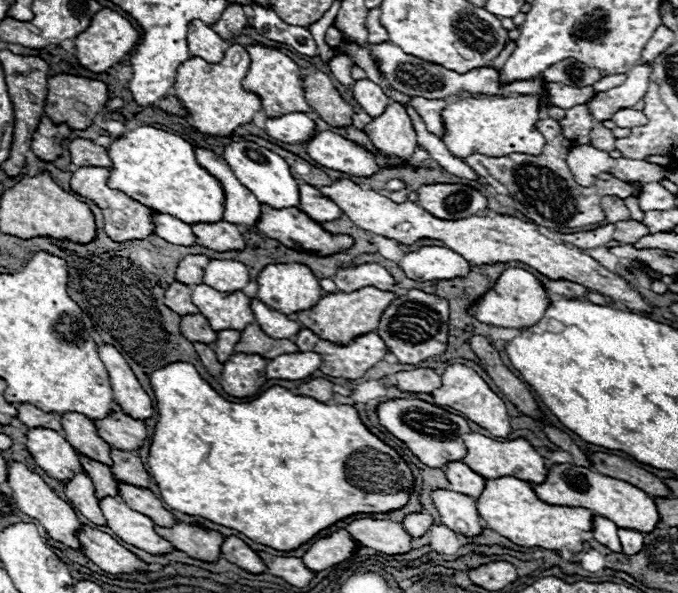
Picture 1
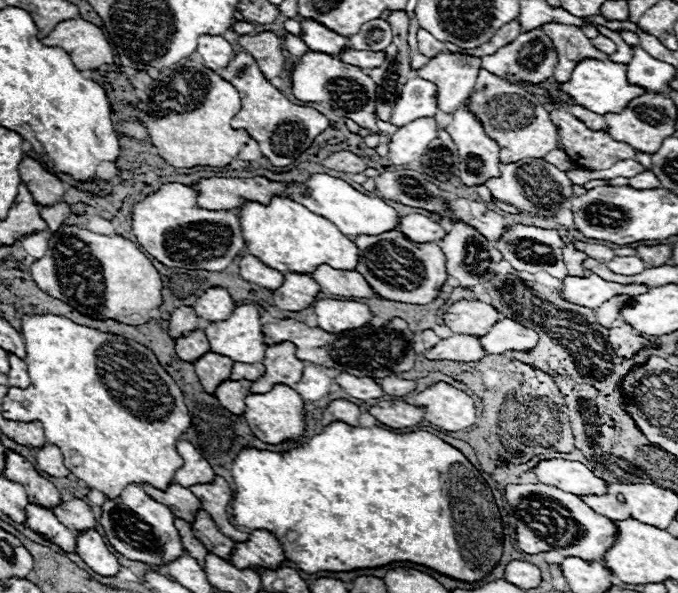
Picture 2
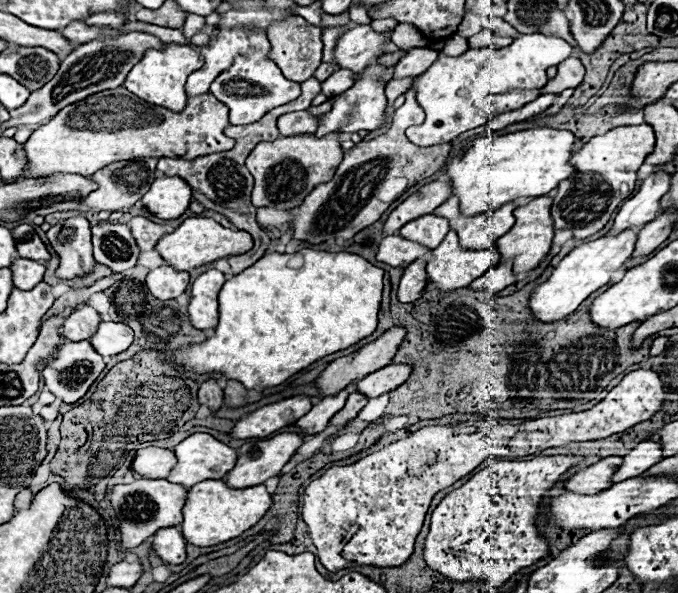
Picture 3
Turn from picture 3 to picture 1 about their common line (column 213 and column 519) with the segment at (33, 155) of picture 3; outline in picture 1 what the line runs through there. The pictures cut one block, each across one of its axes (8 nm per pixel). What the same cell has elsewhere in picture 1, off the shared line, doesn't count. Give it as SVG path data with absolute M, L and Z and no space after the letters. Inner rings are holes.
M512 96L512 98L464 98L458 100L454 104L448 104L442 112L444 118L444 126L446 126L446 136L444 136L444 144L446 148L458 156L458 158L466 158L470 156L470 152L478 154L482 152L484 156L506 156L506 154L540 154L542 146L544 146L544 138L542 134L536 130L536 122L540 120L540 112L538 112L538 96Z

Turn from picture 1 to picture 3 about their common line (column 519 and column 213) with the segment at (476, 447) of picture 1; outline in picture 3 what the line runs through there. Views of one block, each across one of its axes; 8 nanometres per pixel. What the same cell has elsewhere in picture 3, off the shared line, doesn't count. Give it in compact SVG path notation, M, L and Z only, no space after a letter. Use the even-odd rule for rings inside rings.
M192 434L174 446L178 464L172 468L168 480L192 488L200 480L214 480L226 476L238 460L238 452L210 434Z

